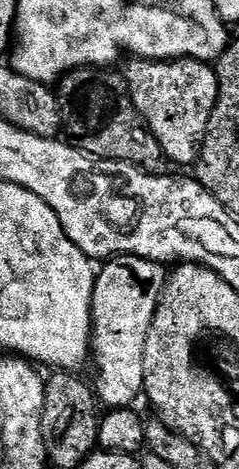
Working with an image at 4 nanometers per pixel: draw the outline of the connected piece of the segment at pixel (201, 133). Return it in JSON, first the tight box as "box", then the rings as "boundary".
{"box":[124,58,220,164],"boundary":[[[134,58],[124,68],[130,84],[134,105],[146,121],[155,138],[160,142],[167,160],[175,164],[199,163],[210,118],[218,105],[220,87],[218,73],[209,63],[200,60],[143,60]]]}

